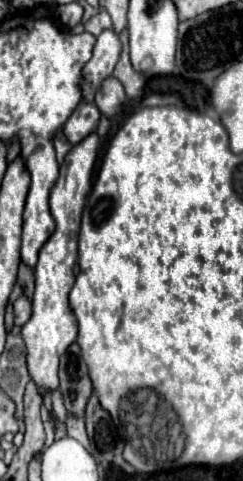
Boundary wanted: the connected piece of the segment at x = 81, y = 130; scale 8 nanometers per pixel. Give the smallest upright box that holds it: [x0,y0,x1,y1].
[63,102,101,144]

